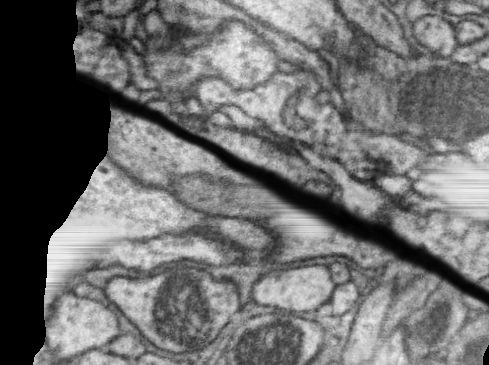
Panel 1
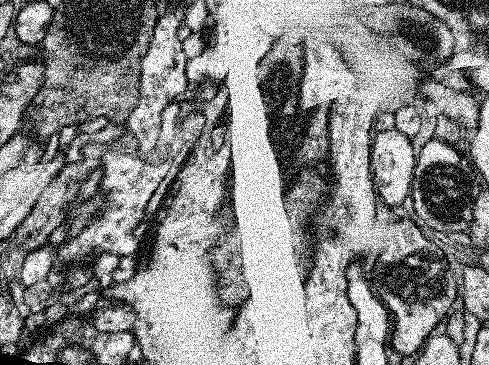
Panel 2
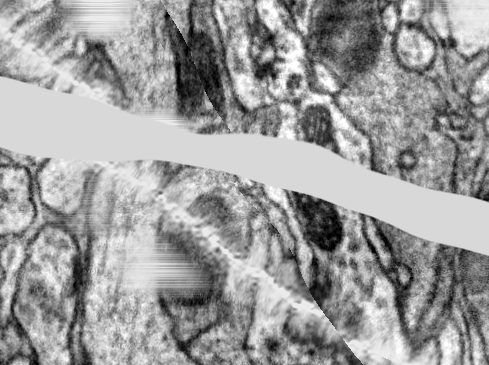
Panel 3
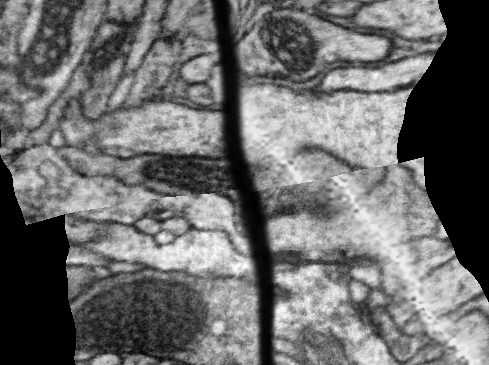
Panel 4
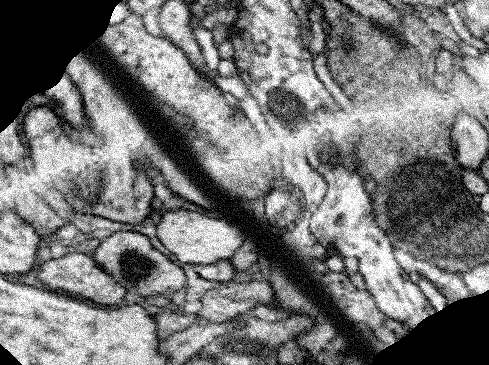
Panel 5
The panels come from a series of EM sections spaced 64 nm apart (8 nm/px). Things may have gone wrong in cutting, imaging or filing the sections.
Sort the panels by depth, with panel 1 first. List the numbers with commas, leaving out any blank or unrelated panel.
1, 2, 4, 5, 3

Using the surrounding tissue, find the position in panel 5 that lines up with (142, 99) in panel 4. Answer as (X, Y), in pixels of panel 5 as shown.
(282, 290)

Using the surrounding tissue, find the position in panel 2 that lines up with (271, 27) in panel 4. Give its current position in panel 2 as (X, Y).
(431, 266)

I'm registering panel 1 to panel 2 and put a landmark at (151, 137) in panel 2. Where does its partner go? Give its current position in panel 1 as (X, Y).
(315, 141)

